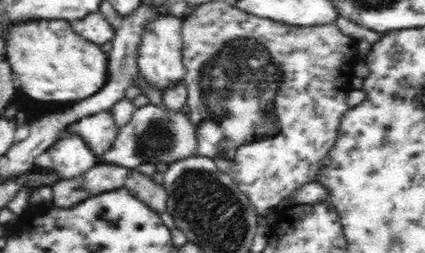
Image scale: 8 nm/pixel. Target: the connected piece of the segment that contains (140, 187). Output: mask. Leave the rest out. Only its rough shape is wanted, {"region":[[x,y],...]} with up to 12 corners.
{"region":[[128,169],[126,190],[148,208],[164,212],[167,190]]}

